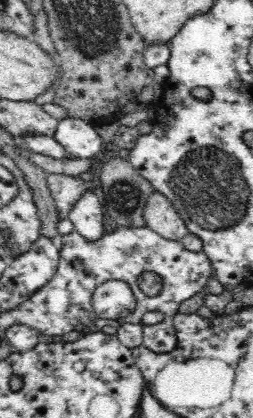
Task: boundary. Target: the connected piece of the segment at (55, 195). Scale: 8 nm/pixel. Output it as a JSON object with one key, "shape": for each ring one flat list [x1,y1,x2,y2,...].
{"shape":[[51,173,47,174,46,181,60,219,66,219,76,201,91,190,91,182,77,176]]}

